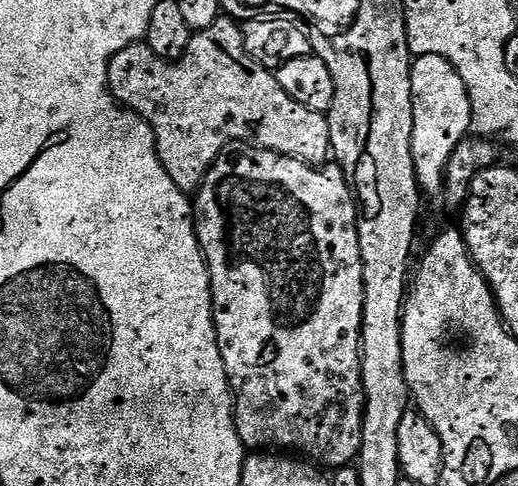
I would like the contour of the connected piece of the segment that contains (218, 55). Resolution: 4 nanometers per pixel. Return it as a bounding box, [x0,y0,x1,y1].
[109,18,332,194]

